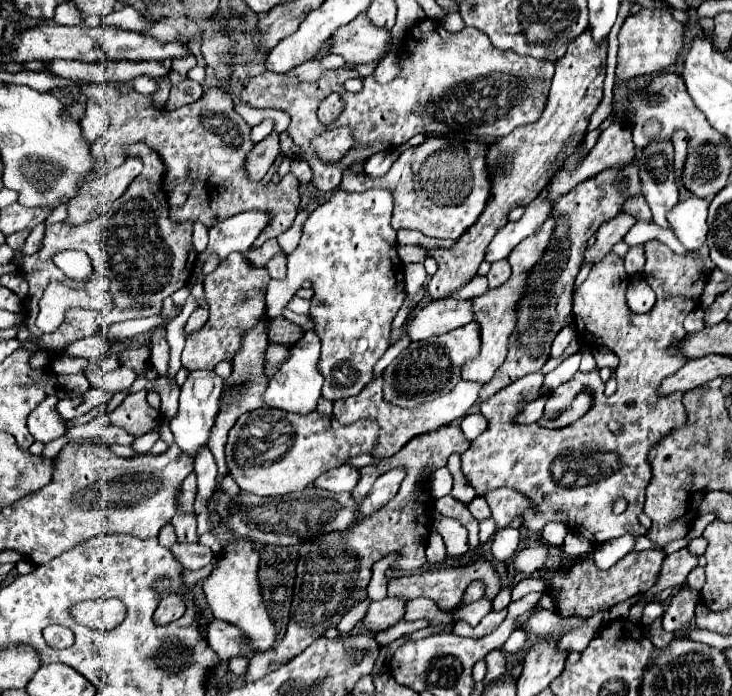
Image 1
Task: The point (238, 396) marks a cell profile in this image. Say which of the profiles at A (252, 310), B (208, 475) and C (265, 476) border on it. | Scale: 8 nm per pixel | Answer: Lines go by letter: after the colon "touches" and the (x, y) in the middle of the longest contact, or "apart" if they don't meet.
A: touches (246, 333)
B: touches (215, 462)
C: touches (228, 433)

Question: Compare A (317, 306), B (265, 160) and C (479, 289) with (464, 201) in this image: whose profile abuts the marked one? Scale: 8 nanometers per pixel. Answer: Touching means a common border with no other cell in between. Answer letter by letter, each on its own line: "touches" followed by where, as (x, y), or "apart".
A: touches (378, 188)
B: apart
C: apart

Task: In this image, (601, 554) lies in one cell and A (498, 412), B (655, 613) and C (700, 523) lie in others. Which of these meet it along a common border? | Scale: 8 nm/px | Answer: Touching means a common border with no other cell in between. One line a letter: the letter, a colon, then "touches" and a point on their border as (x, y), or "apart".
A: touches (616, 537)
B: apart
C: apart

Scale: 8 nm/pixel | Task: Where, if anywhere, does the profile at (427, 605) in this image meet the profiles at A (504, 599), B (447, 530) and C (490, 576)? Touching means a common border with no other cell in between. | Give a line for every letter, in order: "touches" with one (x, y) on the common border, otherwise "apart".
A: apart
B: apart
C: touches (431, 599)

